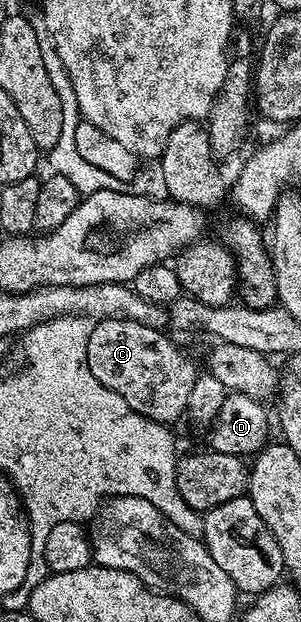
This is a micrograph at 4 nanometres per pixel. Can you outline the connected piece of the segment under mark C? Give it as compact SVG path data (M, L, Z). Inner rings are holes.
M101 319L93 322L90 341L86 341L86 361L90 365L90 373L106 385L106 389L114 389L142 417L152 419L155 423L172 425L176 418L187 412L187 398L194 388L198 367L195 367L166 336L160 327L147 327L138 321L129 319Z

